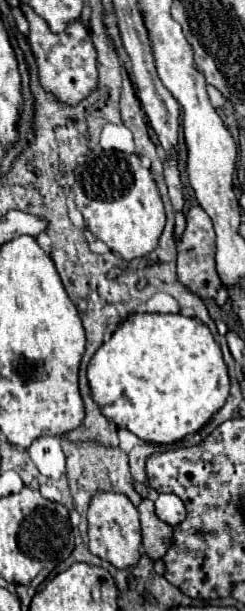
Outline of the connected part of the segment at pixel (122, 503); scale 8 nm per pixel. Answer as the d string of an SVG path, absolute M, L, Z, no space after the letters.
M95 492L87 512L87 534L89 534L89 550L101 560L111 562L115 568L131 568L139 562L141 548L141 526L139 512L131 504L131 500L117 492Z

